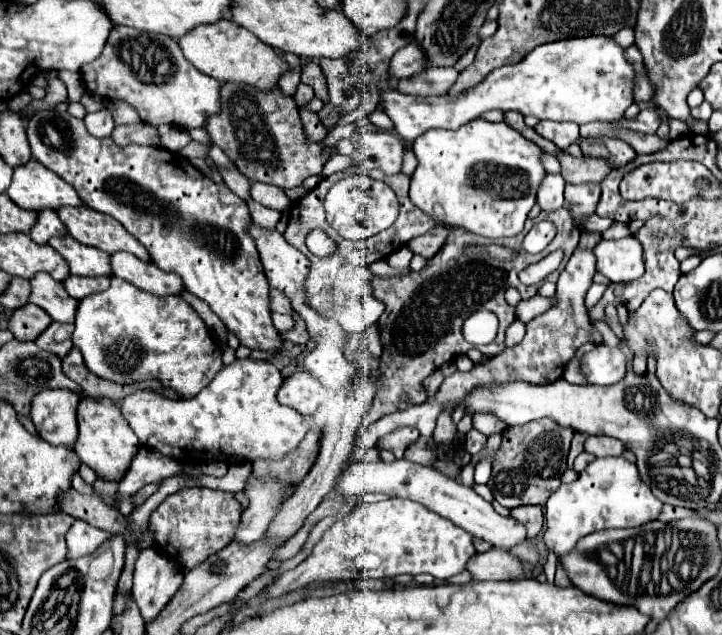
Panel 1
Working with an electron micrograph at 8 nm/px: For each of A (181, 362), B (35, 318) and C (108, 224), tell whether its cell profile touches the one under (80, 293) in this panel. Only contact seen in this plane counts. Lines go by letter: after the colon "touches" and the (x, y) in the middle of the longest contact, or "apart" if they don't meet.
A: touches (97, 292)
B: apart
C: apart

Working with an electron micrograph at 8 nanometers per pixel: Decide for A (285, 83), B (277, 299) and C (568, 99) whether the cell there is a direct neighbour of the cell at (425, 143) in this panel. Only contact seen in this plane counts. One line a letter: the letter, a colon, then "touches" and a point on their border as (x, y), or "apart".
A: apart
B: apart
C: touches (435, 128)

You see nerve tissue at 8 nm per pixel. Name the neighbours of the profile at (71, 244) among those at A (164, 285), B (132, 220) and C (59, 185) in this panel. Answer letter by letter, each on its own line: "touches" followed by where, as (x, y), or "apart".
A: touches (110, 266)
B: apart
C: apart

